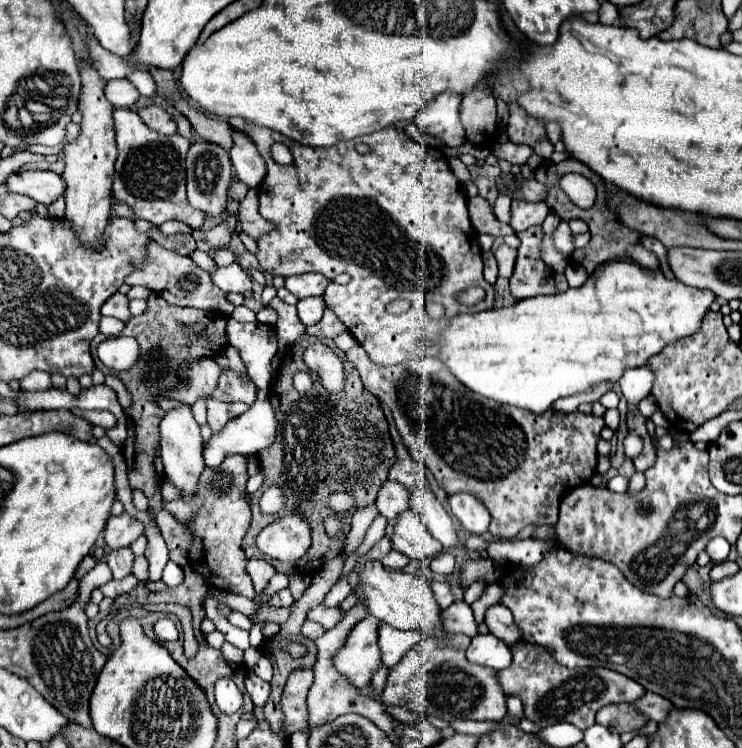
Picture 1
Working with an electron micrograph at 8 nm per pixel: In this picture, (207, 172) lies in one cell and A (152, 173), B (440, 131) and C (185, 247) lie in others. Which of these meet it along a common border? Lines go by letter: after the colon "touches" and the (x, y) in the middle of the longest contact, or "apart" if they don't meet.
A: touches (185, 184)
B: apart
C: apart

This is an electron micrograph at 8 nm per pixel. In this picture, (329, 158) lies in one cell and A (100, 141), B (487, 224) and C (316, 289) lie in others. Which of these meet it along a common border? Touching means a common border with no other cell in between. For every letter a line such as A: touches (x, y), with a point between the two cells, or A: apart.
A: apart
B: touches (469, 218)
C: touches (314, 272)

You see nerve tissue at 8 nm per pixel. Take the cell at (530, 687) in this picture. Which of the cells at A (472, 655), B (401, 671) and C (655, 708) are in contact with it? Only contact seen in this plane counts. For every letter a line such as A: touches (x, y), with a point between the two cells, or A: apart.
A: touches (510, 663)
B: touches (499, 685)
C: touches (640, 697)

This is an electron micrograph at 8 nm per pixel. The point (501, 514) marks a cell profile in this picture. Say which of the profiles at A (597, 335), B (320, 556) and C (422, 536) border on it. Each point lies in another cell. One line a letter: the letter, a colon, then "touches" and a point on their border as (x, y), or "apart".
A: touches (487, 396)
B: touches (362, 381)
C: apart

